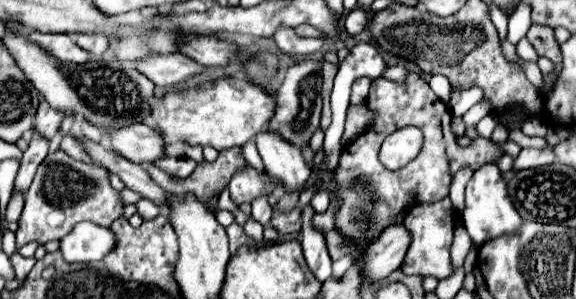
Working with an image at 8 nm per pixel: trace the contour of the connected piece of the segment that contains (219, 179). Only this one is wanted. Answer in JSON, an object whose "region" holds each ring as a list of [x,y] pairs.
{"region":[[[232,147],[220,151],[214,163],[200,163],[188,179],[176,179],[174,175],[160,171],[154,163],[148,165],[148,175],[152,175],[152,181],[156,181],[164,191],[172,195],[194,193],[202,203],[208,203],[208,199],[220,193],[230,183],[232,175],[244,165],[246,161],[240,147]]]}

